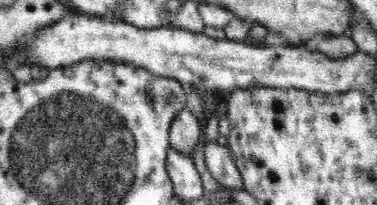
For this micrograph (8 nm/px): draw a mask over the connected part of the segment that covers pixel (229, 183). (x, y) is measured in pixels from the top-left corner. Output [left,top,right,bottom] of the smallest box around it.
[204,141,244,189]

